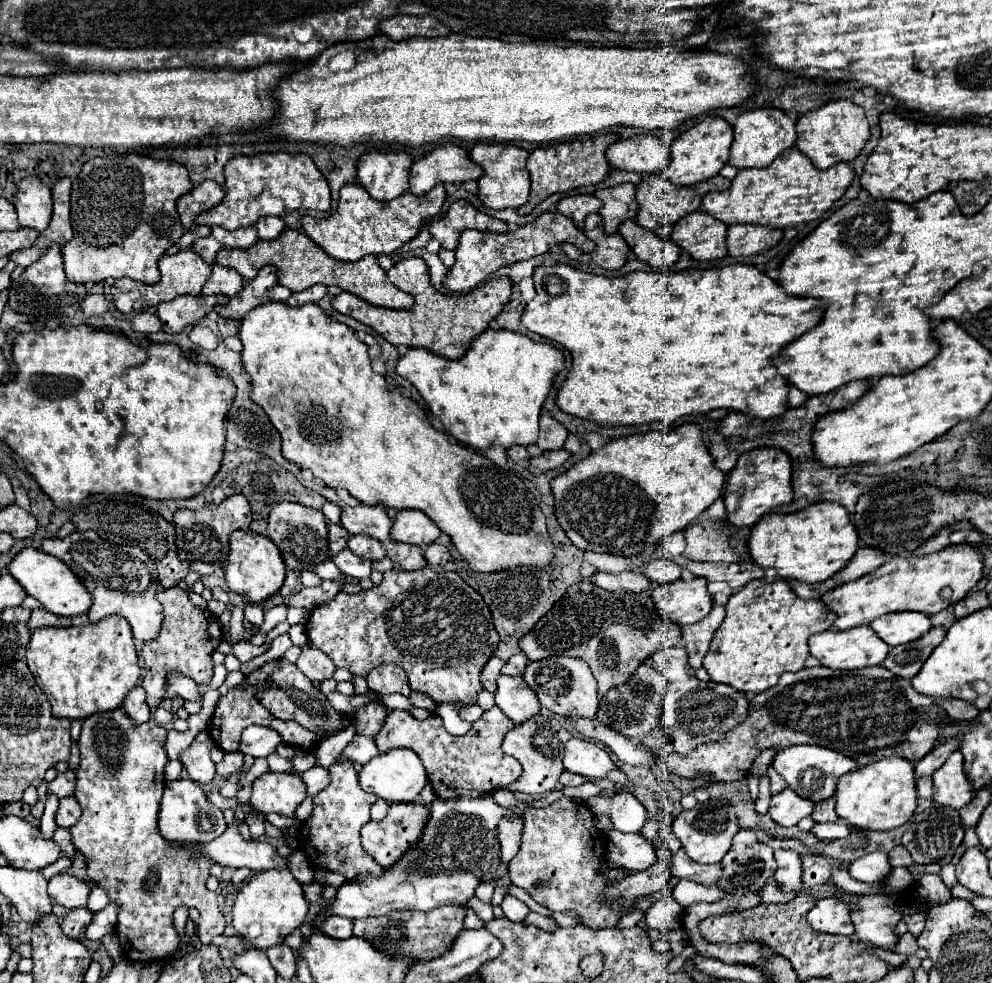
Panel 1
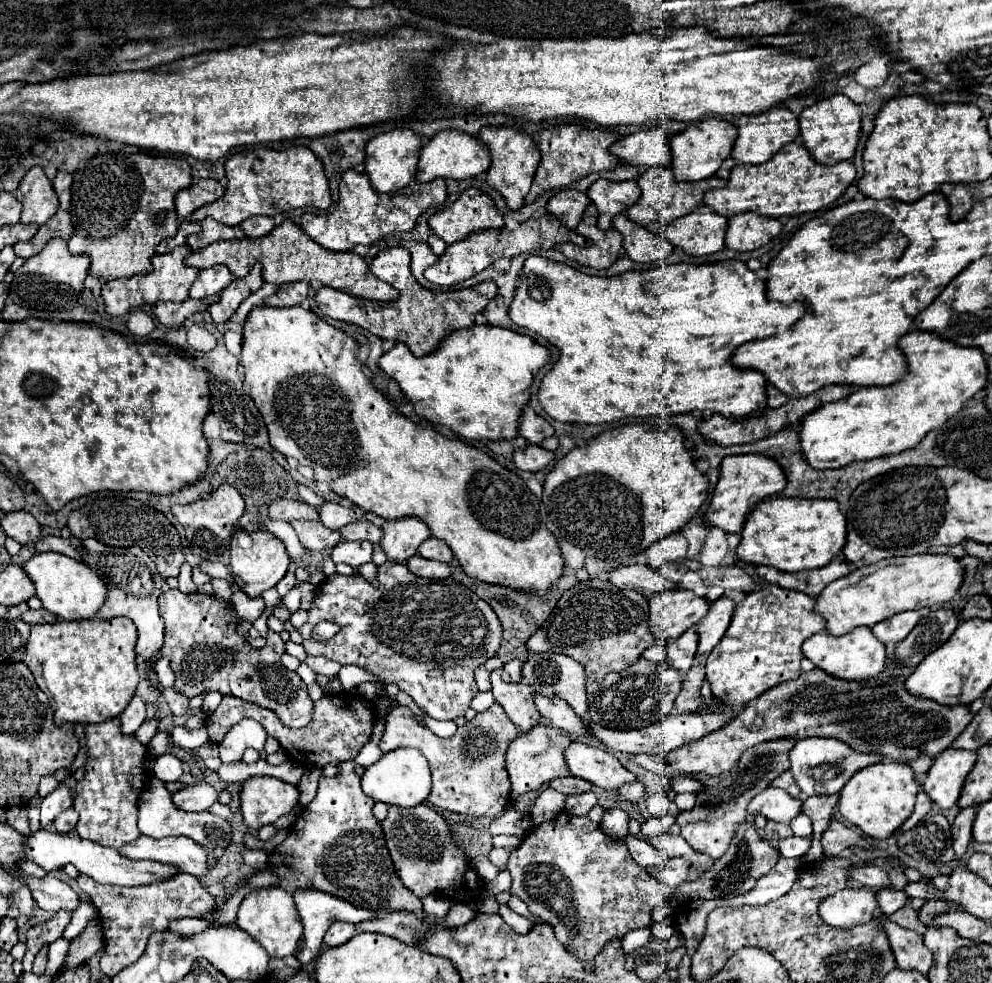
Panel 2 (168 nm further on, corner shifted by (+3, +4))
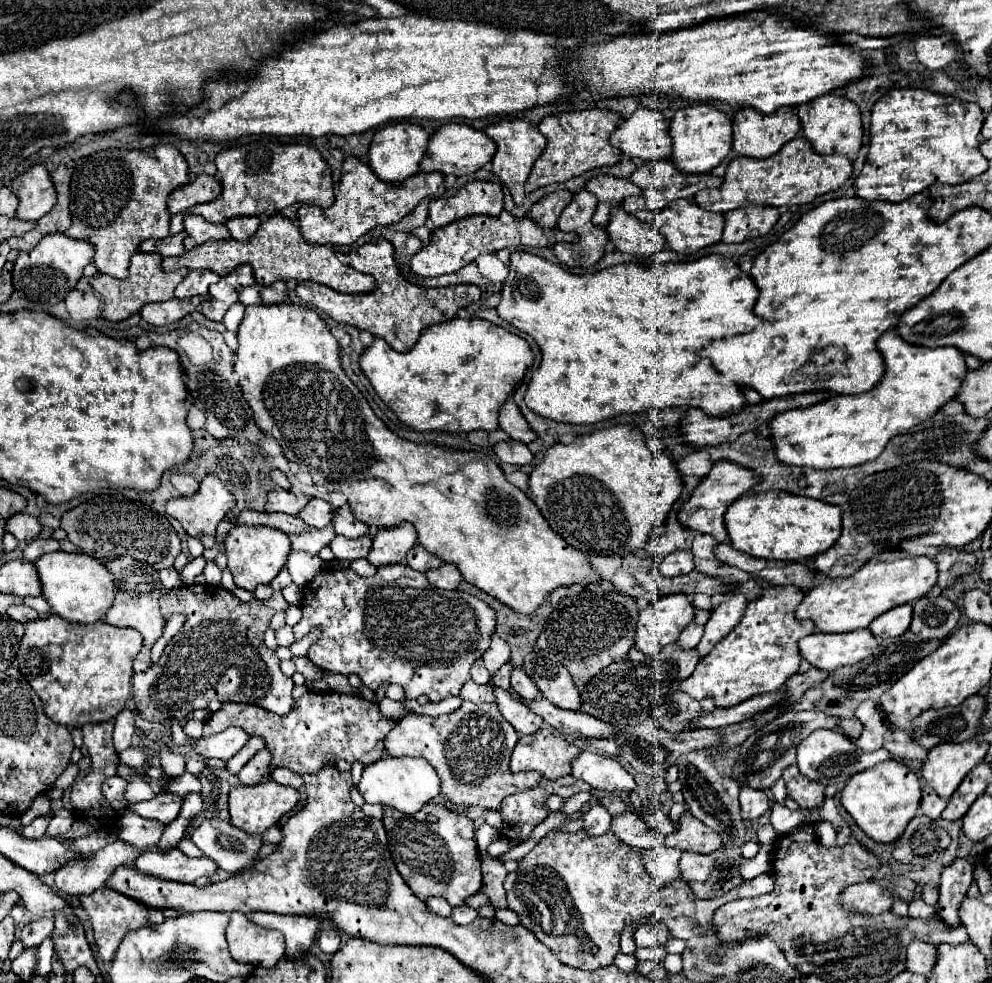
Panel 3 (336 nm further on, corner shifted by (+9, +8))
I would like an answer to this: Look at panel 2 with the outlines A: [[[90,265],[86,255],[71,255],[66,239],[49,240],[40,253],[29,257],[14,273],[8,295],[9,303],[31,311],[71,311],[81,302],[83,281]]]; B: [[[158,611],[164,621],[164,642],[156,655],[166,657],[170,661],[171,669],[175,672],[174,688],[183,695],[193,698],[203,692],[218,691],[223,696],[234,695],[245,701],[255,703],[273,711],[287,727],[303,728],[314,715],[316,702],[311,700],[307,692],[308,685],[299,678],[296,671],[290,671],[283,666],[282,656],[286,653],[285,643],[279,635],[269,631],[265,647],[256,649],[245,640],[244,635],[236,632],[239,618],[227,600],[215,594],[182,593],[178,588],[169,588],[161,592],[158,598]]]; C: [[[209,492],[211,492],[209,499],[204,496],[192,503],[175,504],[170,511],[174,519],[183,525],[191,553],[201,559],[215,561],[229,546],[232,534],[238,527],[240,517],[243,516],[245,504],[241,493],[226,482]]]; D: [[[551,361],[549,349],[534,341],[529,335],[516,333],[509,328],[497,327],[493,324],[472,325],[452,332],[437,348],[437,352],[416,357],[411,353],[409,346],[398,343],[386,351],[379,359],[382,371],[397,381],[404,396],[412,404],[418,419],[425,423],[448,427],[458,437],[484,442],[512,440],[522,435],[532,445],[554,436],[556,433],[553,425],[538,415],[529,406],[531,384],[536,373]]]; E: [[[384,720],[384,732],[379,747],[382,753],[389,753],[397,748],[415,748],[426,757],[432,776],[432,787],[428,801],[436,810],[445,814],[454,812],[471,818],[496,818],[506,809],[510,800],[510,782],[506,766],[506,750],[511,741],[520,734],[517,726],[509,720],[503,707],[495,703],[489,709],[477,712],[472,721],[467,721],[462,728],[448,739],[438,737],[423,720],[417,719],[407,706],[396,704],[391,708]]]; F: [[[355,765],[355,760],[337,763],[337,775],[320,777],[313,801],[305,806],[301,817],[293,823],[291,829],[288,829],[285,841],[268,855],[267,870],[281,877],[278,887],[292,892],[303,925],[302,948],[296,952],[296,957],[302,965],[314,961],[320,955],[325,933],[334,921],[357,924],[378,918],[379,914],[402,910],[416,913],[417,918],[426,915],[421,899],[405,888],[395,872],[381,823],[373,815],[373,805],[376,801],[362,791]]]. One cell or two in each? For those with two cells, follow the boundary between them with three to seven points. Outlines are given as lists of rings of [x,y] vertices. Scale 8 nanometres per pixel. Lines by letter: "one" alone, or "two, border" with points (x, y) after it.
A: one
B: one
C: one
D: two, border (528, 404), (520, 412), (518, 420), (519, 434)
E: one
F: two, border (292, 892), (308, 887), (324, 890), (380, 913)

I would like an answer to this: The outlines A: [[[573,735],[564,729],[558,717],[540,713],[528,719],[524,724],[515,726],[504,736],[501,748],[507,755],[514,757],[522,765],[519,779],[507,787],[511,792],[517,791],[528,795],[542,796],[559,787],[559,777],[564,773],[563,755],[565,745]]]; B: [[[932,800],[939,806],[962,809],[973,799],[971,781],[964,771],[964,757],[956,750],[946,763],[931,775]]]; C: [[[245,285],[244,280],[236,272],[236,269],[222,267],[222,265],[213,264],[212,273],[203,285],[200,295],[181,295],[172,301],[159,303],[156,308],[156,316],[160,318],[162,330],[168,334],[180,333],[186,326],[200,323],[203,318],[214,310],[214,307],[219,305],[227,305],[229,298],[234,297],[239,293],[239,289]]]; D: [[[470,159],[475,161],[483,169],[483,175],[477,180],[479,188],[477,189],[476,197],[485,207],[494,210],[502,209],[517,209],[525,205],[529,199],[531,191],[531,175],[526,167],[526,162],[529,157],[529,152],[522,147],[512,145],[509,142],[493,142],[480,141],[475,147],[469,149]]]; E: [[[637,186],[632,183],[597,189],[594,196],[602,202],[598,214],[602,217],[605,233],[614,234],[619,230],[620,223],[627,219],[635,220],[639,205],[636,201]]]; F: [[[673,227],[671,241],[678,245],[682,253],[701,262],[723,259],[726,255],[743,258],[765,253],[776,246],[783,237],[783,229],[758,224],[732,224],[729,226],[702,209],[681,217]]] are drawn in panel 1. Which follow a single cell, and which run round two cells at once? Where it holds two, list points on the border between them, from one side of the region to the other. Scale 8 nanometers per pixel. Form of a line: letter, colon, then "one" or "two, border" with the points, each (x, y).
A: one
B: one
C: two, border (200, 294), (221, 293), (229, 297)
D: one
E: one
F: two, border (729, 226), (726, 230), (725, 239), (727, 254)

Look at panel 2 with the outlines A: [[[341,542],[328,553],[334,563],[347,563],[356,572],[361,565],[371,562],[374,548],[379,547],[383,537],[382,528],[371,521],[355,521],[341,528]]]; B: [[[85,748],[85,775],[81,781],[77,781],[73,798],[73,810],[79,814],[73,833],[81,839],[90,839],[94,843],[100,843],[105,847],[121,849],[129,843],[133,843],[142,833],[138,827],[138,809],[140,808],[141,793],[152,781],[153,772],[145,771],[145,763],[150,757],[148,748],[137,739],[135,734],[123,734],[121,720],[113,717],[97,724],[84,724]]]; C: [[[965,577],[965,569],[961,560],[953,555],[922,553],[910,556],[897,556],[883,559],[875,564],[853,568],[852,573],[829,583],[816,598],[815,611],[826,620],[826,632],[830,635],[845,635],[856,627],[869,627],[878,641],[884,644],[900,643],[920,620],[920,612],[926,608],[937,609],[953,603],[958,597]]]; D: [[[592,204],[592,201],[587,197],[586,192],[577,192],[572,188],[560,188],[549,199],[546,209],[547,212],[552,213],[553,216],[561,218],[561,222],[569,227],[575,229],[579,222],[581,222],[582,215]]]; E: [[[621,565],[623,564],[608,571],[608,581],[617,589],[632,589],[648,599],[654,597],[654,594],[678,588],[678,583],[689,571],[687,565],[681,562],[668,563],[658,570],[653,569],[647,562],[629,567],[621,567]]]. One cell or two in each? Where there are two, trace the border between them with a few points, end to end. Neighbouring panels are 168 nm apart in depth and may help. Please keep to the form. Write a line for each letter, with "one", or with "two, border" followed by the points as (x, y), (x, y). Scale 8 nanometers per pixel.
A: two, border (342, 540), (368, 540), (374, 547)
B: one
C: two, border (920, 611), (914, 609), (896, 612), (880, 620), (872, 628)
D: one
E: two, border (658, 570), (667, 580), (677, 584)

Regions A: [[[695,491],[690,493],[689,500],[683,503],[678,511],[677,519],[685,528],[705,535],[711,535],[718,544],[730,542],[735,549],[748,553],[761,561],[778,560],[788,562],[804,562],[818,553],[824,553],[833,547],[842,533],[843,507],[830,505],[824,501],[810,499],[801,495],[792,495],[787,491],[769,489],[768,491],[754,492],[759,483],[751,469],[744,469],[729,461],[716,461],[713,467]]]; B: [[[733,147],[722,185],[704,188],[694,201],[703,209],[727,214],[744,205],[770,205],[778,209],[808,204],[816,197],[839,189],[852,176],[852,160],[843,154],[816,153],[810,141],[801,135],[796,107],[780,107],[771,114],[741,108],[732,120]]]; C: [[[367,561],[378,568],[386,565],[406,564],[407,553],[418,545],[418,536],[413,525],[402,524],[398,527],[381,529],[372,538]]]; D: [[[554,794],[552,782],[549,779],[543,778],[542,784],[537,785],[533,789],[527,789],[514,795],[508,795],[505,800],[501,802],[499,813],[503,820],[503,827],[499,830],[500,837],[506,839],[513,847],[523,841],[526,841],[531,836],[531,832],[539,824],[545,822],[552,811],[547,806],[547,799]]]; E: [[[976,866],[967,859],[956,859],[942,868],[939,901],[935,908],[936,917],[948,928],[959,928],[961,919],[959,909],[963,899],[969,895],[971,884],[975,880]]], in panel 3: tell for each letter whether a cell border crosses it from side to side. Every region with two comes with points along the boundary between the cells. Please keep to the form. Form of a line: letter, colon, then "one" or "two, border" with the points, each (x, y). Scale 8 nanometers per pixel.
A: two, border (752, 491), (741, 494), (726, 509), (723, 515), (724, 526), (729, 540)
B: two, border (800, 135), (789, 140), (775, 154), (764, 158), (754, 158), (738, 153), (733, 154)
C: one
D: one
E: one

